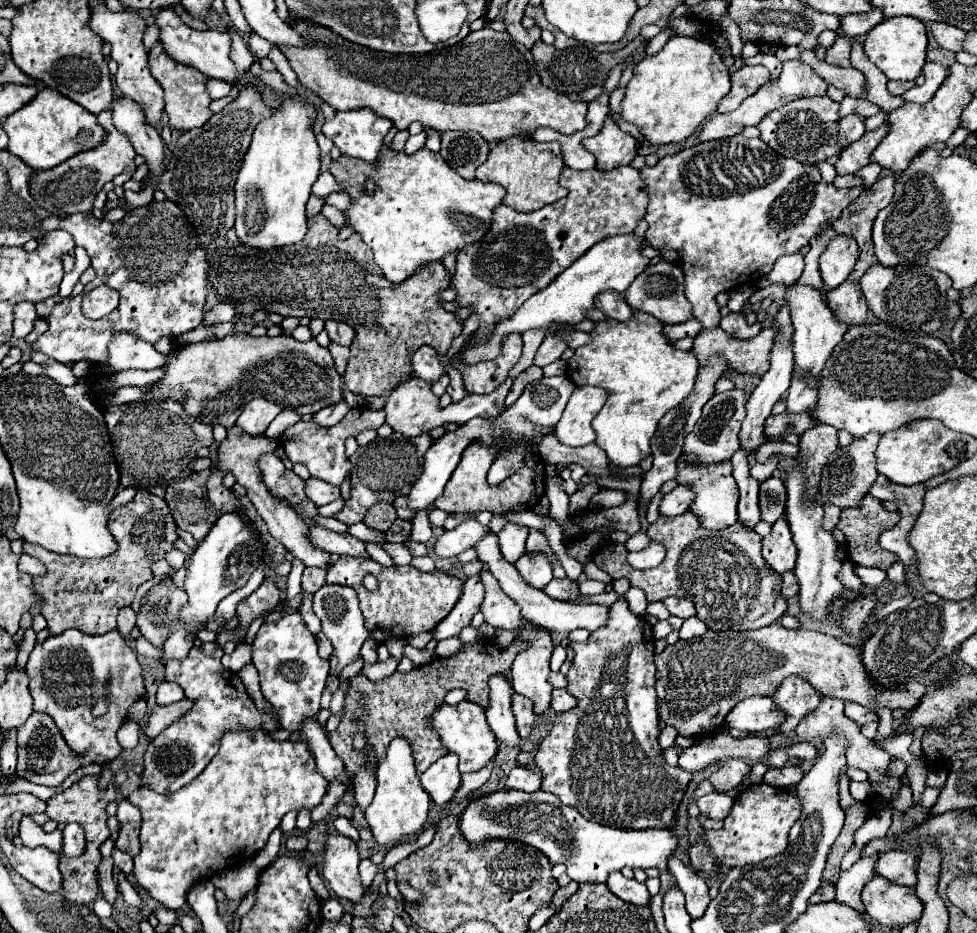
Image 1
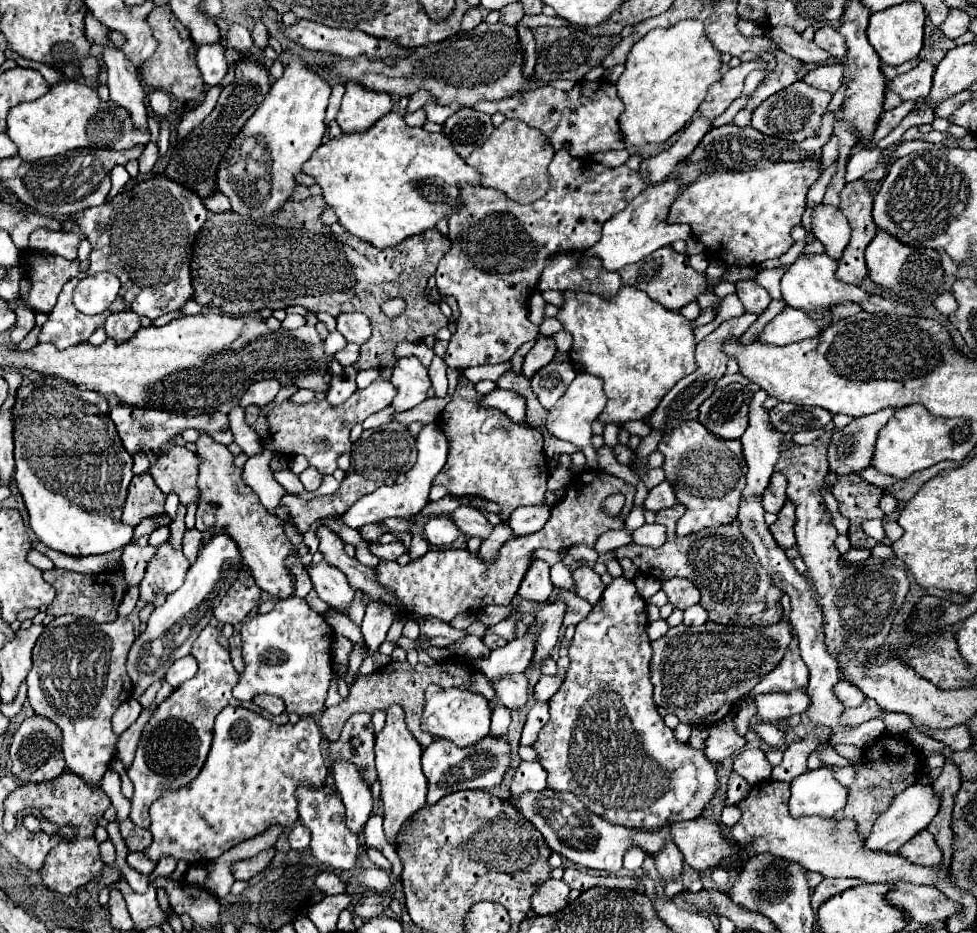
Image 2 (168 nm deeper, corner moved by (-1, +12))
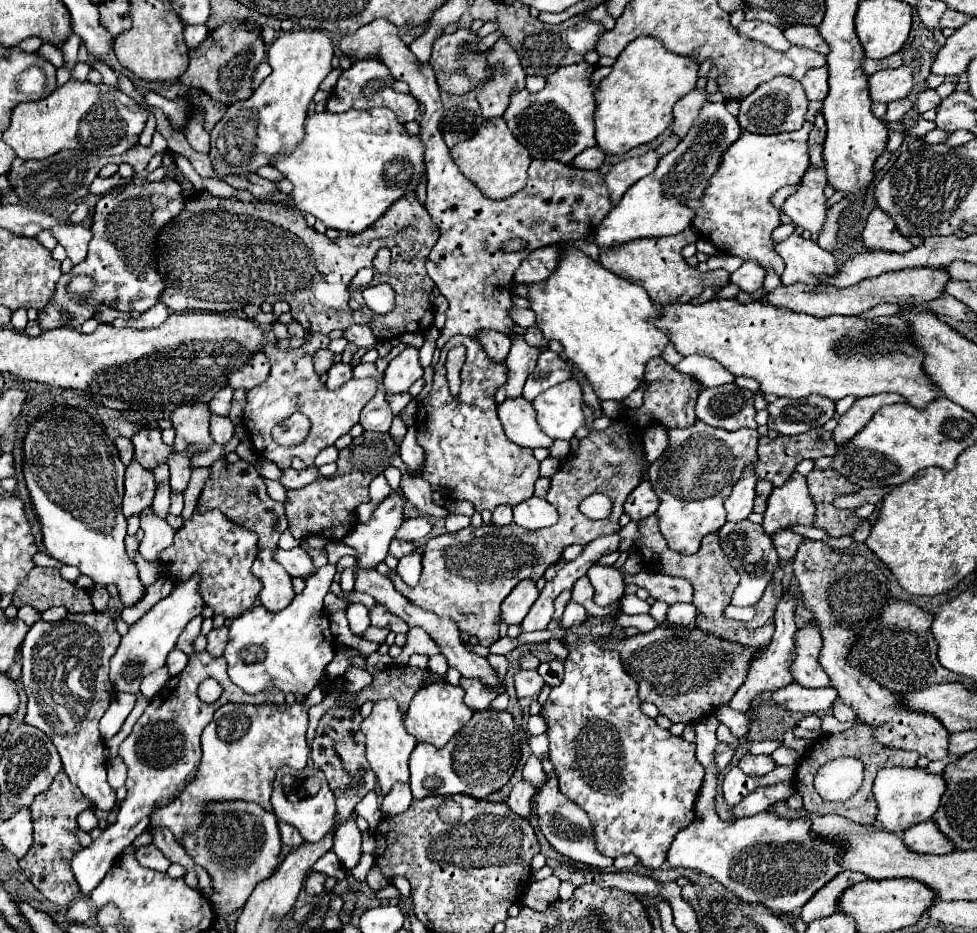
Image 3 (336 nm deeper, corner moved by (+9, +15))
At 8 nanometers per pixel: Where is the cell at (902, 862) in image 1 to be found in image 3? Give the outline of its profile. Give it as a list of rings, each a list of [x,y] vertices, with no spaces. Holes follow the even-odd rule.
[[[923,821],[903,831],[903,843],[915,853],[951,853],[955,845],[939,831],[935,821]]]

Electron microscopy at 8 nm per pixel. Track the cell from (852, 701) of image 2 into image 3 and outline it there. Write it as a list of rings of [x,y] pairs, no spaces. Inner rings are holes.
[[[809,619],[805,627],[799,627],[795,633],[795,657],[791,663],[793,681],[803,687],[827,687],[831,685],[827,673],[819,665],[821,637],[815,623]]]

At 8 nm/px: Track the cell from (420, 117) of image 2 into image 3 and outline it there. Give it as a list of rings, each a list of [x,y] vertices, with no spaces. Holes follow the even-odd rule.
[[[363,59],[363,61],[355,61],[351,65],[351,69],[343,71],[343,75],[339,77],[329,101],[327,101],[327,111],[331,113],[343,113],[349,109],[373,109],[373,107],[387,107],[395,113],[395,117],[401,123],[407,121],[417,121],[421,117],[421,109],[419,109],[419,101],[415,101],[411,95],[407,93],[397,93],[391,85],[393,85],[393,77],[391,71],[387,69],[387,65],[383,65],[383,61],[375,61],[373,59]]]

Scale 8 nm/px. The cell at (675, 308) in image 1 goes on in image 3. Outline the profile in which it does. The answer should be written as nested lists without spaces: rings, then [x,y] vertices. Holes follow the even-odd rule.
[[[689,225],[683,233],[675,237],[659,237],[651,241],[631,241],[631,245],[623,245],[623,249],[607,249],[607,253],[599,253],[599,261],[605,269],[617,273],[623,279],[629,279],[641,285],[655,305],[671,305],[671,303],[689,303],[691,299],[699,297],[705,287],[725,287],[729,283],[727,271],[707,271],[699,273],[691,269],[681,251],[689,243],[697,243],[699,233],[695,227]]]

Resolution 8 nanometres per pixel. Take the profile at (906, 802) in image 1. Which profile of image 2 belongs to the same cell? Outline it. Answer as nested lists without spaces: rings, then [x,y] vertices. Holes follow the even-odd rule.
[[[913,784],[909,788],[905,788],[899,796],[895,796],[895,800],[891,802],[891,806],[875,820],[873,830],[869,834],[869,838],[865,840],[865,848],[873,850],[873,852],[897,852],[907,840],[911,840],[917,832],[925,830],[927,824],[935,818],[937,814],[937,804],[939,800],[933,794],[931,786],[923,786],[923,784]]]

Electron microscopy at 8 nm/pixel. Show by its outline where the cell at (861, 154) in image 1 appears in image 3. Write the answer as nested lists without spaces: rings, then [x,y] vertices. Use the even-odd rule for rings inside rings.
[[[899,99],[899,101],[893,101],[893,103],[889,103],[887,105],[887,115],[885,115],[885,119],[887,119],[887,123],[893,123],[893,121],[901,121],[903,119],[903,115],[909,111],[913,107],[913,103],[911,103],[911,99]]]

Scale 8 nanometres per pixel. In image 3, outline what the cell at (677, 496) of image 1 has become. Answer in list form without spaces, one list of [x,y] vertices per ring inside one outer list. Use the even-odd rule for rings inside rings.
[[[641,481],[641,485],[627,497],[625,501],[625,513],[631,517],[631,521],[641,521],[649,515],[657,513],[659,499],[651,487],[649,481]]]

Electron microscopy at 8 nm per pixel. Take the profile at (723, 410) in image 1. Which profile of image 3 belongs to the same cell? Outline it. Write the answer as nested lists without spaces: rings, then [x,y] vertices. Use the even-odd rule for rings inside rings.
[[[735,385],[703,389],[697,401],[697,417],[711,425],[735,431],[741,427],[757,427],[753,393]]]

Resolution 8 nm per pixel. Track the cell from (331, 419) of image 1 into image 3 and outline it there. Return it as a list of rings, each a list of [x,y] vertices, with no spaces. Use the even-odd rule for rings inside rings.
[[[335,363],[329,369],[329,379],[327,379],[327,389],[337,389],[339,385],[347,383],[353,377],[353,367],[347,363]]]

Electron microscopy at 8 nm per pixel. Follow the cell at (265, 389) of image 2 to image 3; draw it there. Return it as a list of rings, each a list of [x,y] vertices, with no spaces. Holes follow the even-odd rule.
[[[259,351],[255,353],[255,357],[251,357],[251,361],[247,361],[247,365],[243,365],[243,369],[231,373],[229,385],[233,389],[253,389],[261,385],[267,379],[267,375],[269,375],[269,361],[267,355]]]

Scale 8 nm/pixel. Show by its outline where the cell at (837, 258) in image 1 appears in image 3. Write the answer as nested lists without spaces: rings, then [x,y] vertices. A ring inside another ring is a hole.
[[[809,167],[797,191],[787,197],[783,213],[787,213],[795,225],[809,229],[811,233],[819,233],[827,215],[823,195],[825,185],[825,167]]]

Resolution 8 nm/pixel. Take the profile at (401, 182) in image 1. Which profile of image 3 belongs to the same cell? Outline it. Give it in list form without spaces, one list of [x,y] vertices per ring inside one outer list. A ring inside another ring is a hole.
[[[349,109],[345,113],[309,113],[305,121],[305,137],[293,149],[293,153],[279,153],[269,163],[285,179],[293,183],[293,203],[301,213],[315,215],[327,227],[337,231],[347,231],[349,235],[361,233],[371,223],[375,223],[391,203],[395,203],[405,193],[413,193],[425,171],[423,163],[423,143],[417,135],[407,135],[403,125],[395,119],[391,109]]]

